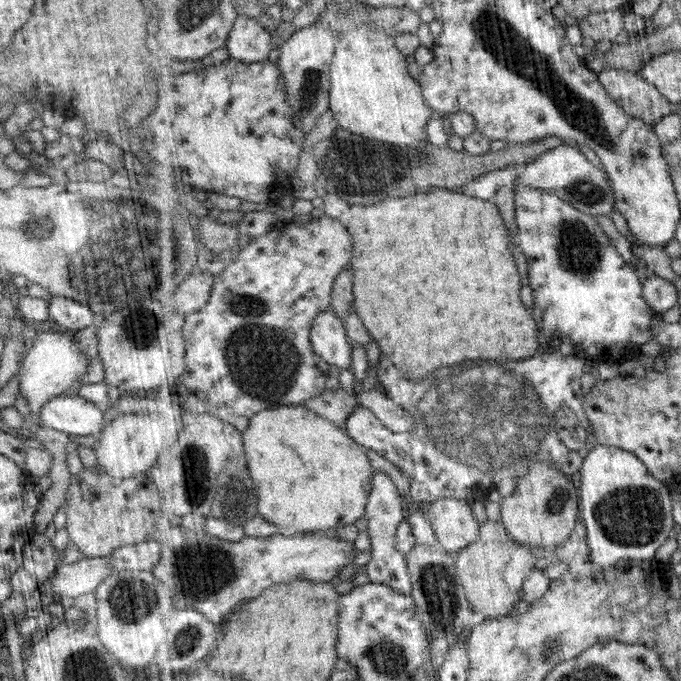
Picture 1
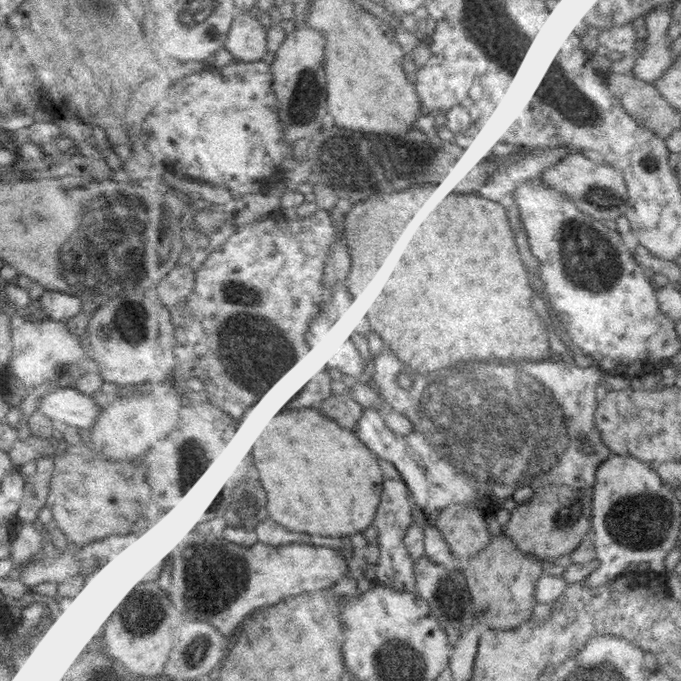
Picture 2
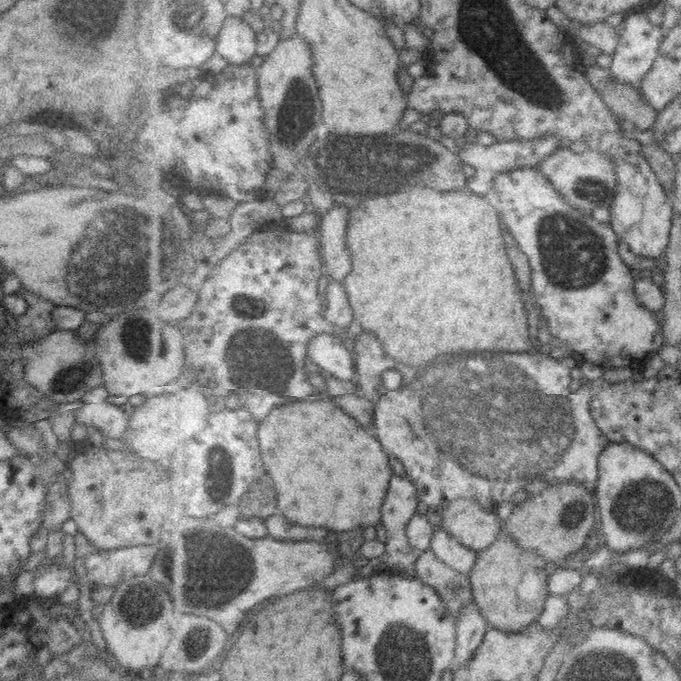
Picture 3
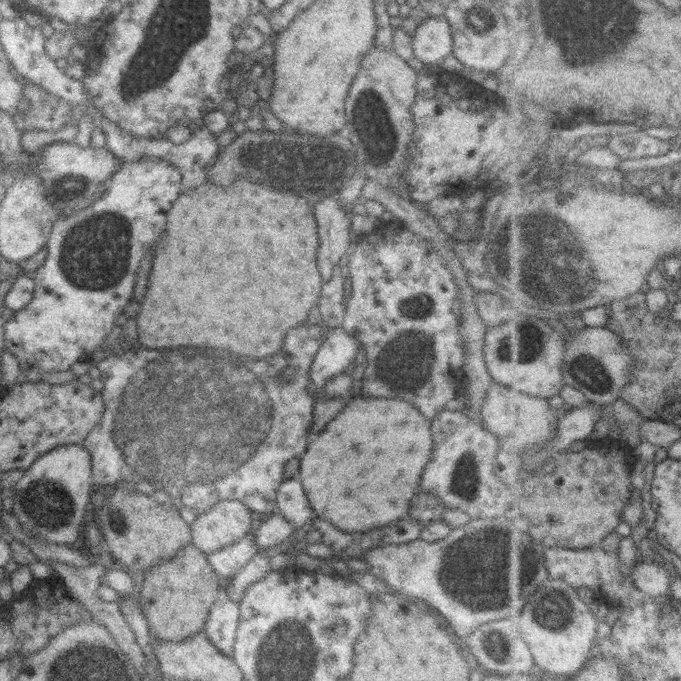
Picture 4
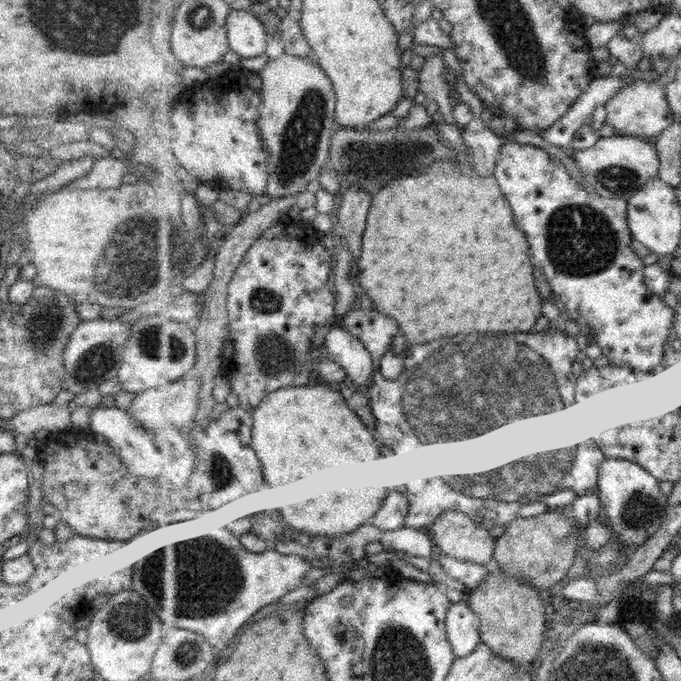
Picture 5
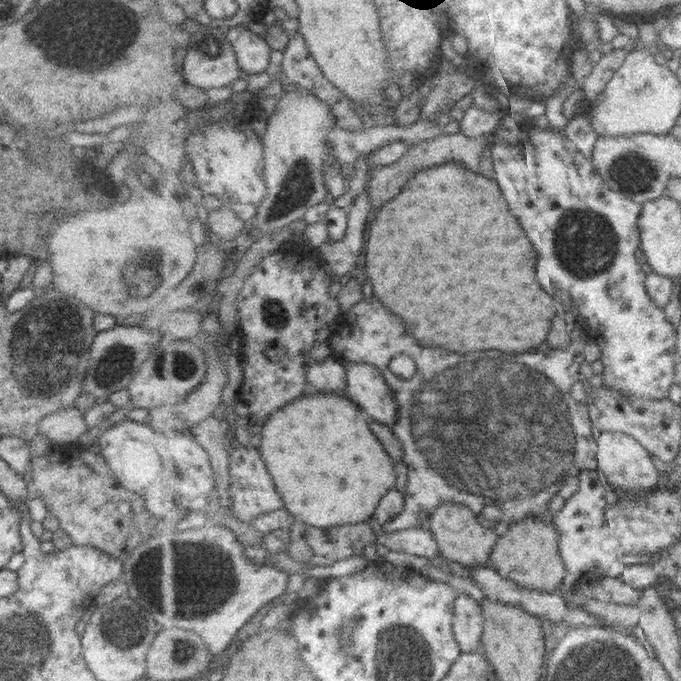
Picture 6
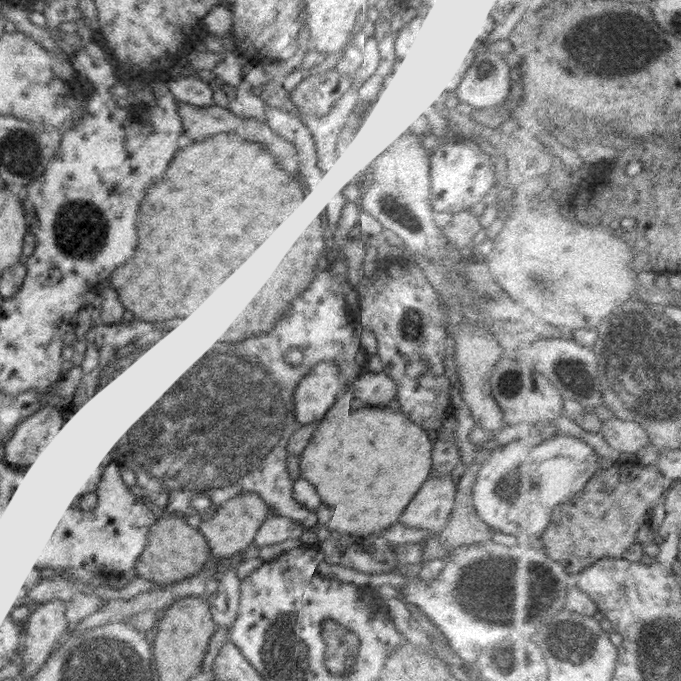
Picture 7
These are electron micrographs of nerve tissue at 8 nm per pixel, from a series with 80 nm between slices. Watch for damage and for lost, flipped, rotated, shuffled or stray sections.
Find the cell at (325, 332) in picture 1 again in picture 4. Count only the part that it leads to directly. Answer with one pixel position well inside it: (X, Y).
(338, 351)

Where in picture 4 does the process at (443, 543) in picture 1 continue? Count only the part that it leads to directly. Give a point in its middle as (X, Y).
(225, 522)

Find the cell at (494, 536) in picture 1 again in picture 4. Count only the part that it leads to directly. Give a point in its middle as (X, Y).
(175, 594)

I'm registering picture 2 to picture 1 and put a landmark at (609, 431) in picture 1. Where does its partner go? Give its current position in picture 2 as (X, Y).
(623, 442)

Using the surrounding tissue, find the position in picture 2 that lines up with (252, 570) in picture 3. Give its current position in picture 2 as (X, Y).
(249, 578)

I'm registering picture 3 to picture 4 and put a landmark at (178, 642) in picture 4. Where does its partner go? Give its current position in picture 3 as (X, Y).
(514, 641)

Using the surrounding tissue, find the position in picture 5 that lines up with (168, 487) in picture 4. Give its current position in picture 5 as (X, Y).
(517, 500)

